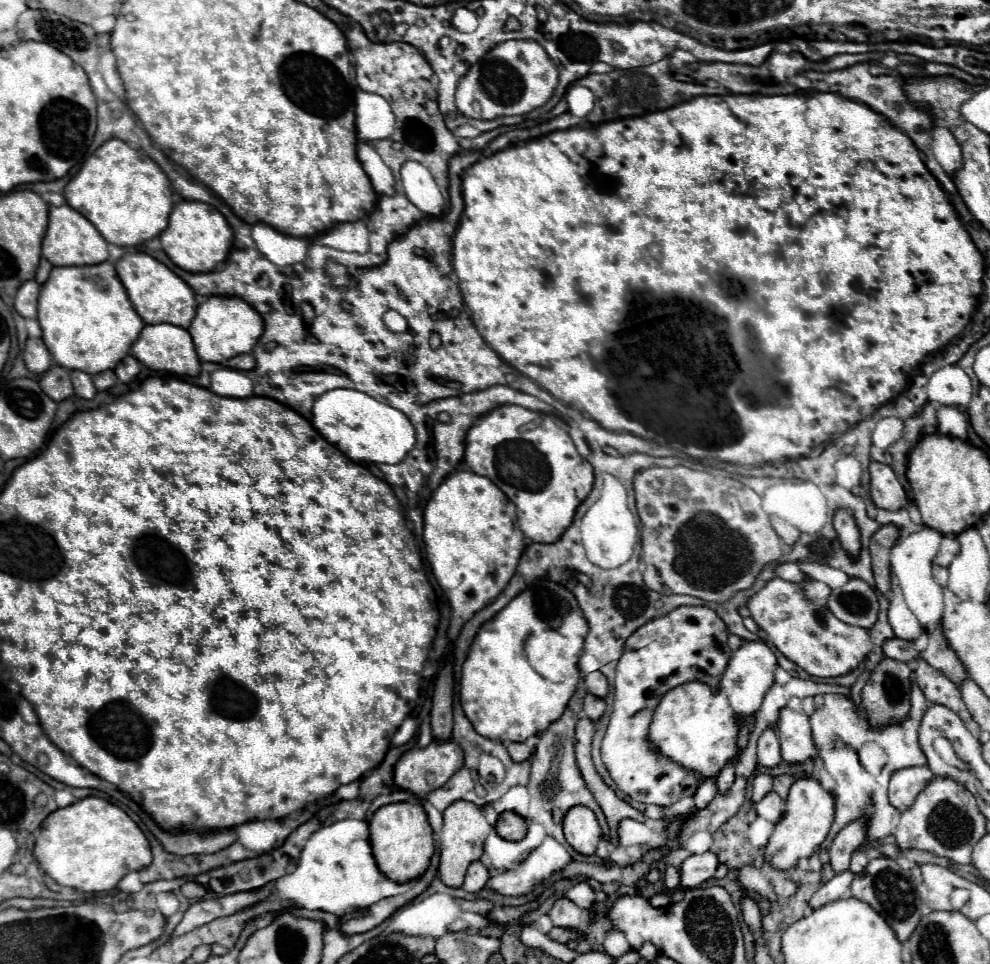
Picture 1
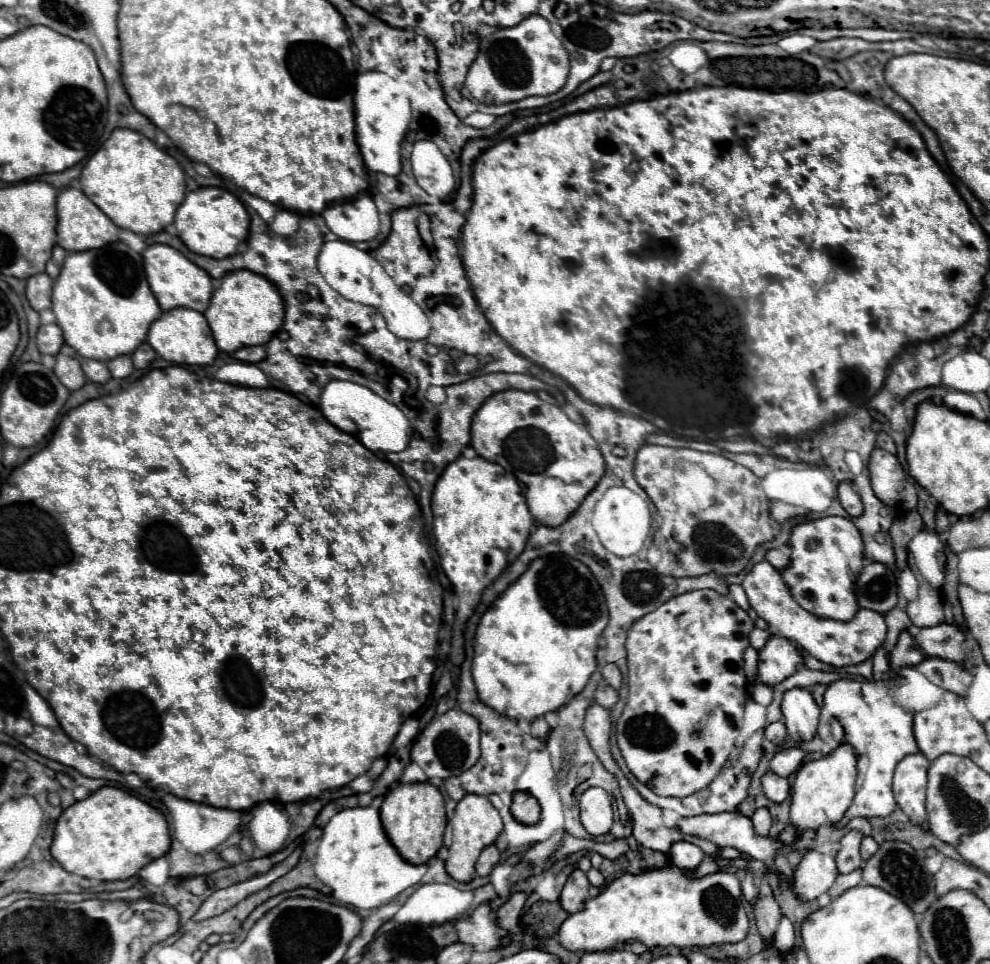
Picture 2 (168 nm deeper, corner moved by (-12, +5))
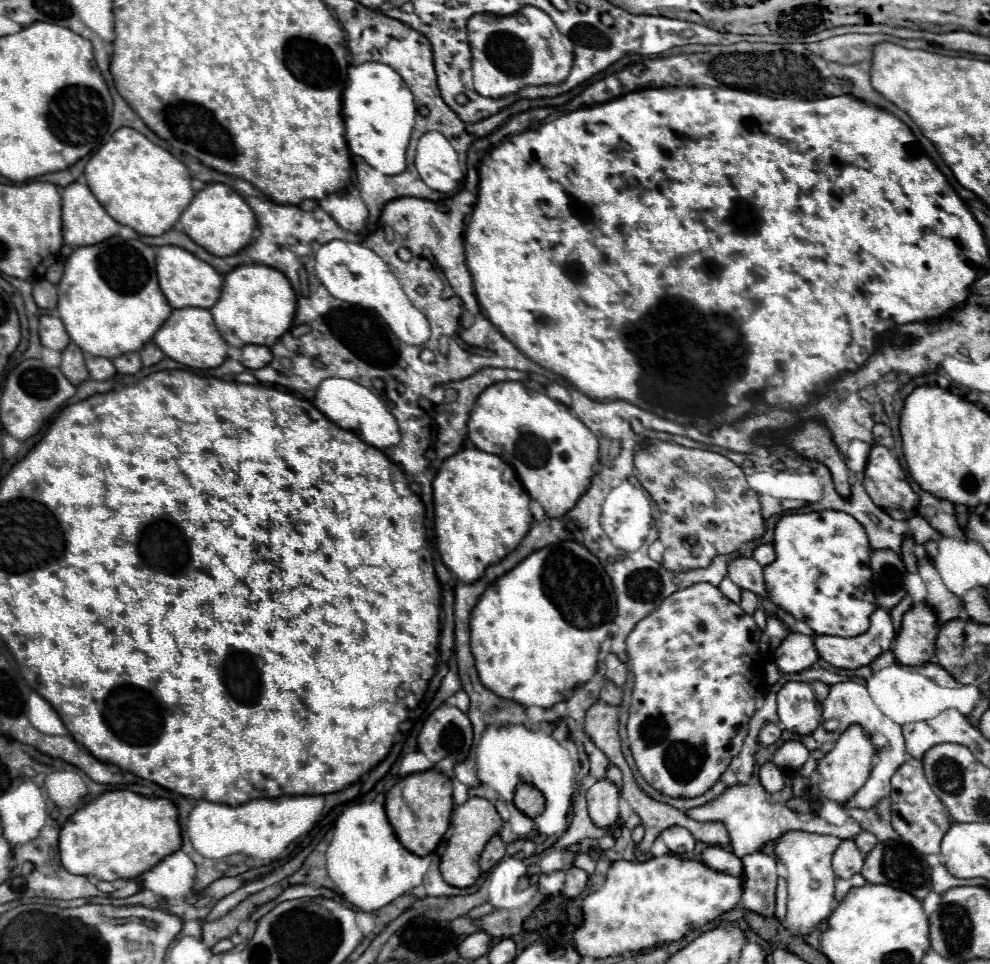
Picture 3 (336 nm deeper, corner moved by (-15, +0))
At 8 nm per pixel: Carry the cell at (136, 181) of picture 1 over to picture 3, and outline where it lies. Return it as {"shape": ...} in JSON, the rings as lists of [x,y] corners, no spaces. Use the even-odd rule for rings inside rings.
{"shape":[[[119,128],[85,166],[87,186],[117,222],[143,236],[161,236],[179,220],[195,192],[187,166],[133,128]]]}

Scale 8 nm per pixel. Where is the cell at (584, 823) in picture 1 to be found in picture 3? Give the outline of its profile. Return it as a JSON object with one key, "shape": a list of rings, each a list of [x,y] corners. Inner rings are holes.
{"shape":[[[603,778],[587,790],[589,816],[599,828],[609,828],[617,822],[619,816],[619,788]]]}

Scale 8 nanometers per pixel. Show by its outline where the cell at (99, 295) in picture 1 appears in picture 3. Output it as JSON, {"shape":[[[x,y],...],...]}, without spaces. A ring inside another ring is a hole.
{"shape":[[[121,236],[103,240],[103,244],[75,248],[65,262],[65,272],[57,284],[57,290],[57,316],[63,320],[71,340],[79,344],[83,352],[93,356],[107,356],[109,360],[121,356],[123,352],[141,350],[173,312],[157,282],[155,248],[143,244],[141,240],[123,240]]]}

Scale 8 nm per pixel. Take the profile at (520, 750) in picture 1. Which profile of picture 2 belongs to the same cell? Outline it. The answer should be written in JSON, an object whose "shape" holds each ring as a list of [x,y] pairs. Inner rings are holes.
{"shape":[[[540,717],[540,719],[536,719],[536,721],[532,721],[532,723],[530,723],[530,735],[532,735],[532,737],[538,737],[538,739],[546,739],[548,731],[550,731],[550,727],[546,725],[544,717]]]}

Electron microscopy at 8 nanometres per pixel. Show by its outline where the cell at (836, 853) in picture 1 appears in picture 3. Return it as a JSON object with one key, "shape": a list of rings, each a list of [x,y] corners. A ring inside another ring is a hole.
{"shape":[[[843,840],[833,854],[833,870],[837,878],[851,878],[863,868],[863,854],[853,840]]]}

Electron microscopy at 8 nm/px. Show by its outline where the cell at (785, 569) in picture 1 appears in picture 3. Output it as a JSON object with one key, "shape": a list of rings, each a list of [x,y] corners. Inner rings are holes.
{"shape":[[[761,544],[753,550],[753,558],[761,564],[761,566],[767,566],[771,564],[771,560],[775,560],[775,550],[771,544]]]}

